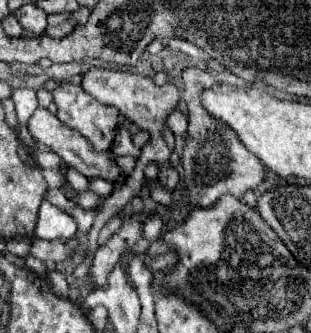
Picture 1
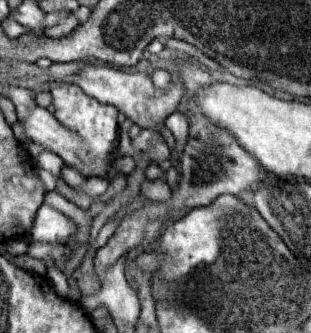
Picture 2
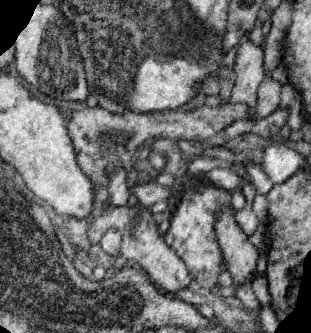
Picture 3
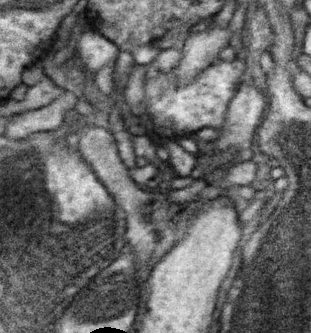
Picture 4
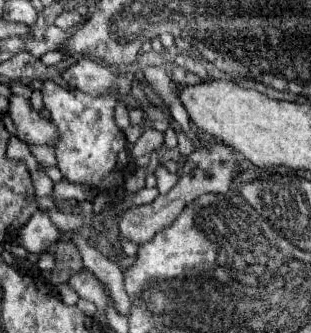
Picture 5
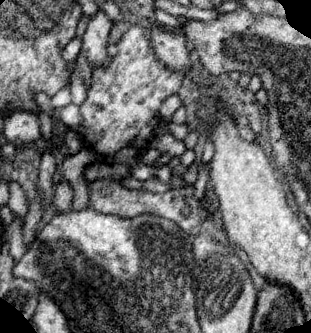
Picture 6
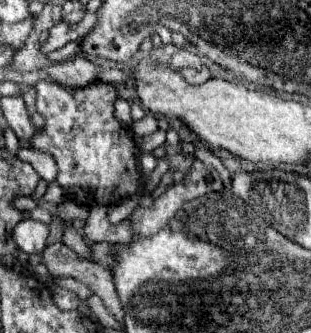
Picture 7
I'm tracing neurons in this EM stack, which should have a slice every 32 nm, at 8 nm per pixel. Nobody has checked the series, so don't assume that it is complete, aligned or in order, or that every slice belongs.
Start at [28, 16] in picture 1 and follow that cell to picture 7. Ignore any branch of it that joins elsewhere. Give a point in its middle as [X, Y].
[9, 7]

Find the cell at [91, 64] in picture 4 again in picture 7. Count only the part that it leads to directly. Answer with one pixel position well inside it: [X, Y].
[30, 237]

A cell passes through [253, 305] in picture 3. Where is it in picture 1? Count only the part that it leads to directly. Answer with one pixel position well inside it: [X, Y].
[24, 98]

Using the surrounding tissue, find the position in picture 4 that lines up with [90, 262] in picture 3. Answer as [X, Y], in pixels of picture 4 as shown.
[270, 185]

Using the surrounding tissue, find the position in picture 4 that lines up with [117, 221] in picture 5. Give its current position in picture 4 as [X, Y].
[103, 126]

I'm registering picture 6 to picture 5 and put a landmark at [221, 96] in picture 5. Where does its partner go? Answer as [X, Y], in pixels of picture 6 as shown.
[252, 164]

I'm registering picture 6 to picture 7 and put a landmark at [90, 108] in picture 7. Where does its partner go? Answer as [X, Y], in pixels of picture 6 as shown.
[151, 79]

